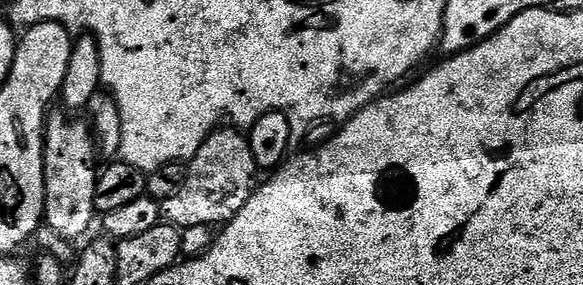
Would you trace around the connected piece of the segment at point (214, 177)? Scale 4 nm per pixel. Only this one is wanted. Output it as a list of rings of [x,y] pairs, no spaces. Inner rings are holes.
[[[221,125],[216,130],[211,131],[208,140],[198,149],[198,153],[192,156],[188,163],[186,173],[186,185],[174,193],[165,203],[160,204],[160,217],[163,222],[169,223],[171,227],[193,227],[202,225],[209,229],[217,225],[228,223],[238,213],[242,213],[242,205],[250,201],[253,191],[258,186],[258,168],[254,161],[254,153],[250,153],[248,136],[243,130],[237,129],[232,125]]]

